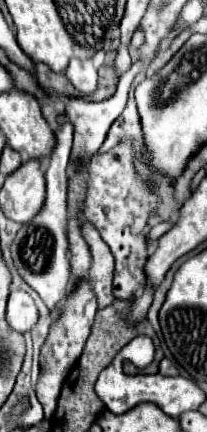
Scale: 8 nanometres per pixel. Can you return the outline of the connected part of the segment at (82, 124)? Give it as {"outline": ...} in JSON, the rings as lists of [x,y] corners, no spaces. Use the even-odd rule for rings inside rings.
{"outline":[[[134,64],[122,78],[120,78],[120,86],[116,88],[116,94],[110,96],[108,100],[104,102],[86,102],[82,98],[62,98],[66,102],[66,116],[70,118],[70,122],[74,124],[74,146],[72,146],[72,156],[70,160],[78,160],[78,158],[90,158],[94,152],[98,152],[98,148],[102,146],[110,126],[114,124],[114,120],[120,116],[120,112],[124,110],[126,106],[126,100],[128,100],[128,90],[130,90],[130,84],[134,80],[138,72],[138,66]]]}

